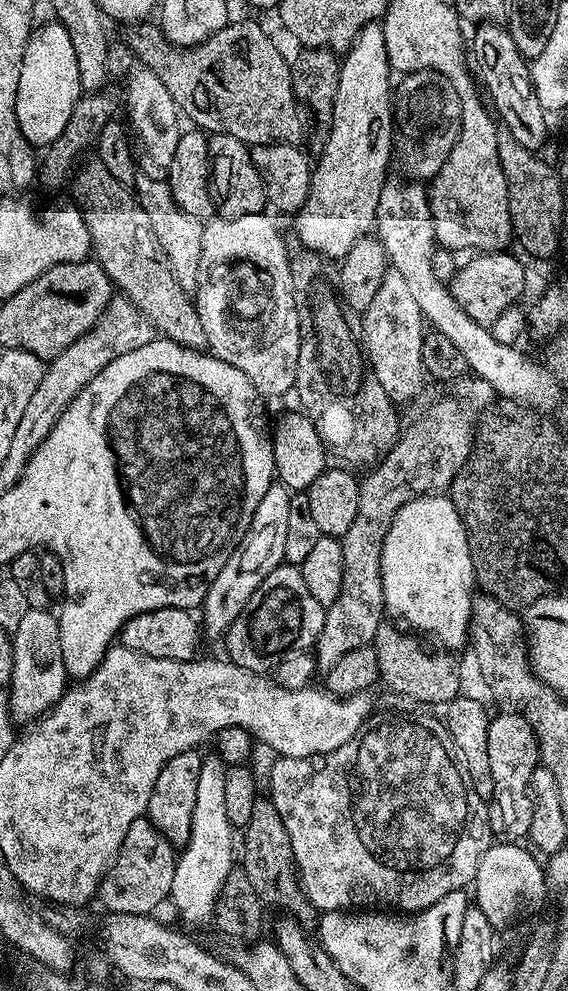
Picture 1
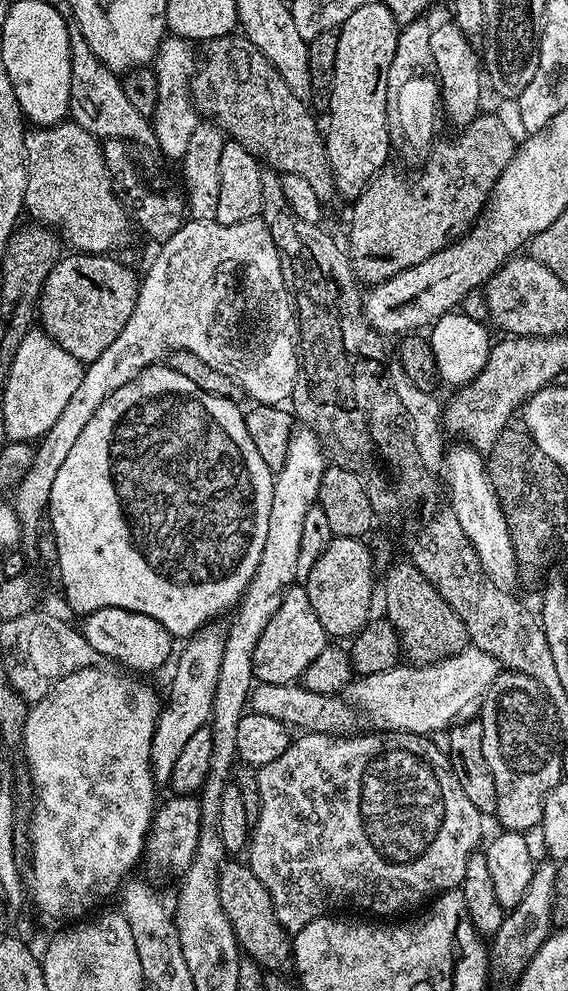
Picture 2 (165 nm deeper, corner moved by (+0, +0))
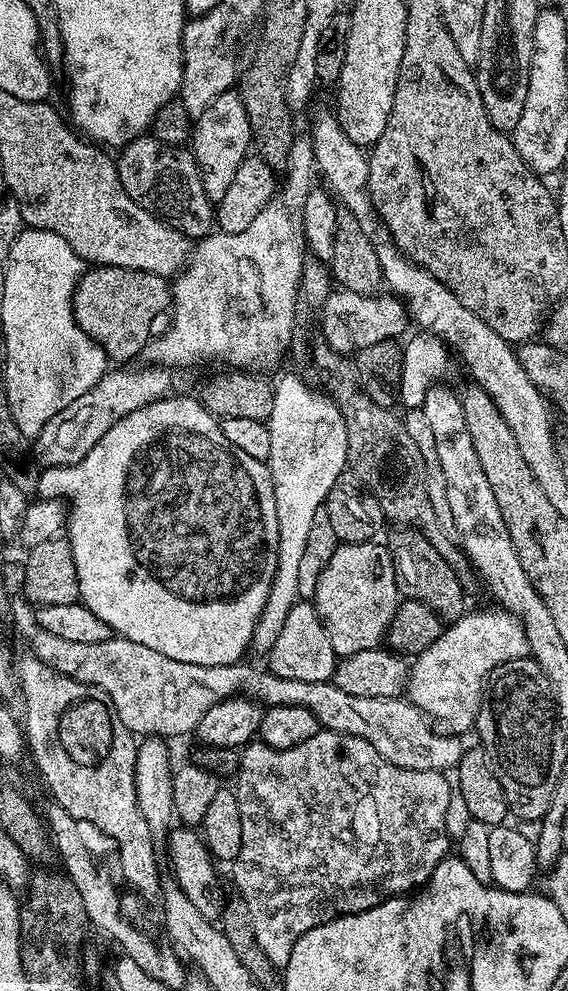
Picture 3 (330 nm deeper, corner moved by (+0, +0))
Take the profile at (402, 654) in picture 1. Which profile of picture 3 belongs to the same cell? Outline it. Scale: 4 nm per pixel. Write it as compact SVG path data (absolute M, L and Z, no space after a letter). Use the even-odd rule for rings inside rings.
M400 526L395 530L397 532L392 532L386 537L386 543L392 554L401 597L405 600L426 602L426 606L434 609L445 622L459 620L466 611L464 605L466 590L462 582L458 582L458 574L454 574L452 564L446 562L442 554L438 554L436 547L425 538L423 532L407 526Z

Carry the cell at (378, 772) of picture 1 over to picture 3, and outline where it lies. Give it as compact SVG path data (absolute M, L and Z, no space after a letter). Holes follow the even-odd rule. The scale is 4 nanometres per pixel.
M322 730L314 734L314 738L302 742L302 746L290 746L290 750L278 750L263 742L249 742L243 745L240 752L240 766L234 777L234 791L242 818L242 850L238 850L238 858L231 865L232 880L240 891L237 892L239 899L244 900L250 910L254 938L258 938L262 954L270 958L277 970L284 969L290 962L290 950L294 950L294 942L298 942L298 938L302 938L306 930L314 930L314 926L322 926L340 916L370 910L392 896L403 896L419 889L432 877L434 870L450 852L448 807L452 800L454 804L454 788L449 777L443 772L406 770L402 766L394 766L394 762L386 762L386 758L382 758L382 754L378 754L378 750L370 746L370 742L350 734Z

